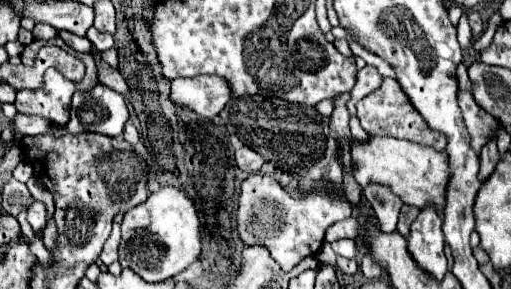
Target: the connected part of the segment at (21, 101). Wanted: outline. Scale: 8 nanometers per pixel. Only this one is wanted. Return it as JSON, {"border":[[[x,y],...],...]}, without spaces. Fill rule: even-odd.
{"border":[[[46,75],[46,87],[38,91],[18,91],[16,109],[26,115],[40,115],[54,125],[66,125],[70,113],[72,93],[80,89],[80,83],[68,81],[62,75]]]}

